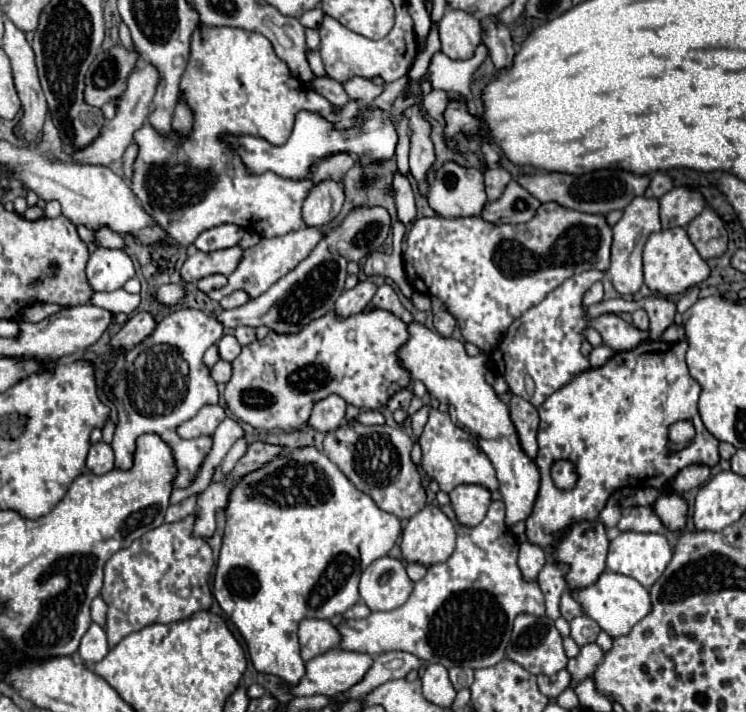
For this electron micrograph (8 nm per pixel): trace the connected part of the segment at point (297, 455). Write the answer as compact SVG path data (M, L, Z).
M315 447L293 449L245 475L231 491L225 515L225 537L217 561L213 595L243 635L253 667L261 673L277 675L289 685L297 685L305 675L305 661L299 655L297 639L299 623L307 617L331 619L353 607L359 601L357 583L361 571L391 551L399 539L401 523L393 513L379 509L369 495L361 493Z

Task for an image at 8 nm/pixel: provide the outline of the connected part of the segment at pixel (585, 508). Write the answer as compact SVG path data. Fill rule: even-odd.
M643 341L631 351L615 353L603 367L591 367L577 377L573 377L567 385L557 389L553 395L549 395L539 407L539 431L537 431L537 443L539 453L535 457L535 463L541 471L541 489L535 503L535 509L531 517L527 519L527 539L531 543L541 545L549 553L549 543L553 535L559 535L571 521L577 519L595 519L601 509L605 509L607 499L627 487L653 487L661 495L653 503L655 515L661 519L663 527L671 533L683 531L687 525L687 501L683 495L671 489L673 477L689 467L689 465L705 465L713 469L721 457L719 457L719 441L705 429L705 425L699 419L697 413L697 401L701 393L701 385L693 381L687 365L685 365L685 349L687 341L677 343L665 343L665 341ZM677 421L693 421L695 437L691 443L679 451L669 451L669 427ZM555 461L571 461L575 465L577 483L573 489L559 489L555 487L551 479L551 465Z

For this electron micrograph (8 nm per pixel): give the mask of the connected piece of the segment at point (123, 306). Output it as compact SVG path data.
M117 289L113 293L95 293L91 297L91 303L97 305L97 307L103 307L103 309L109 309L113 313L133 313L139 305L139 295L131 295L123 289Z

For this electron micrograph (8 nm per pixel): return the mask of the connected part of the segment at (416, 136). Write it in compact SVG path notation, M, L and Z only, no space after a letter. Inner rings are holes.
M411 107L411 119L409 119L409 137L411 137L411 149L409 149L409 171L419 181L421 193L427 193L429 187L425 183L425 173L435 161L433 143L431 143L431 125L423 117L421 107Z

